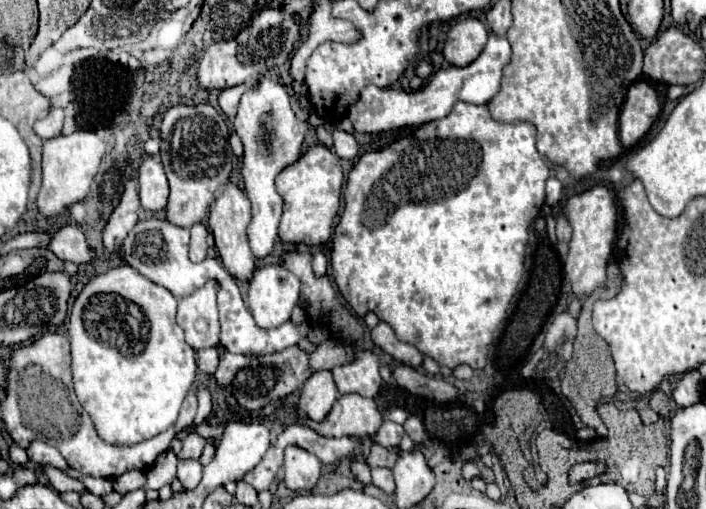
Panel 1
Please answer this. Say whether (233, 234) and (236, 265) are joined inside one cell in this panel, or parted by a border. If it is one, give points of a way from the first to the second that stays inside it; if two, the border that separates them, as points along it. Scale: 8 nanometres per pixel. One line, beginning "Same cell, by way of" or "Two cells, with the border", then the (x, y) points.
Same cell, by way of (236, 250)

